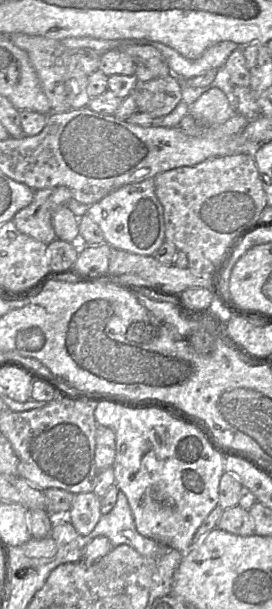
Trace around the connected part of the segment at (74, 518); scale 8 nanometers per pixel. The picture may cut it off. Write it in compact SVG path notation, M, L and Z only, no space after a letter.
M93 492L74 495L68 520L81 535L88 535L100 519L100 500Z

